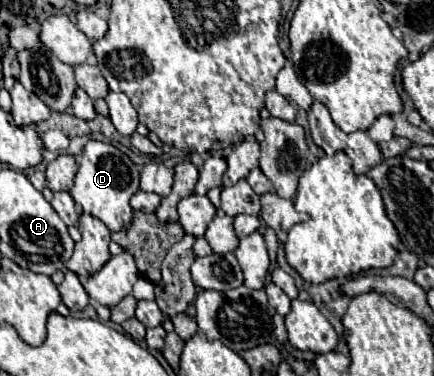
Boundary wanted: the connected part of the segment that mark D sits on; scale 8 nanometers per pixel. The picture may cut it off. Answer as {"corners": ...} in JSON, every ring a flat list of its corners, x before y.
{"corners":[[88,140,74,178,74,188,70,190,70,196,74,198,74,202,78,202,84,212,102,220,110,232,120,232,128,228,128,224,132,222,134,210,130,208,130,198,136,190,138,190,136,164,112,144]]}

